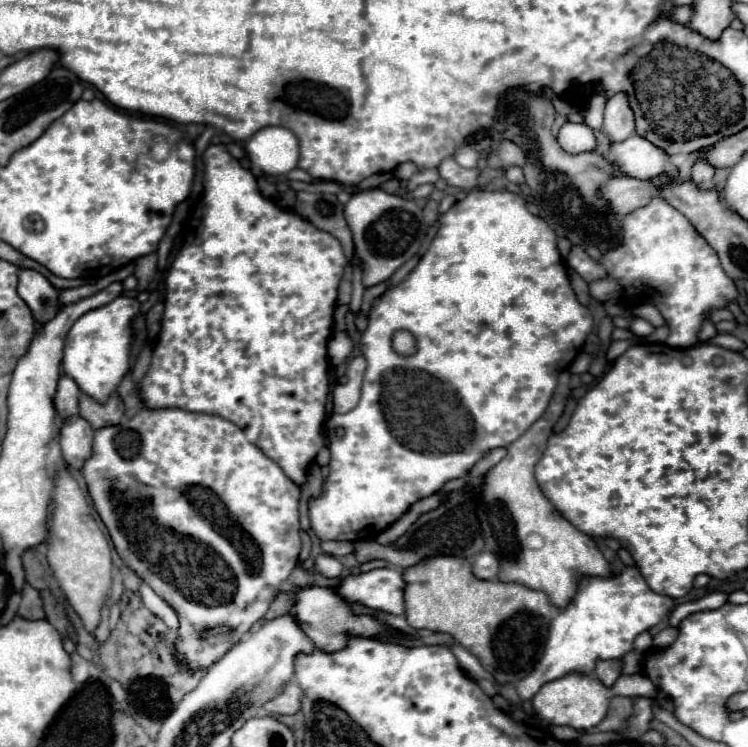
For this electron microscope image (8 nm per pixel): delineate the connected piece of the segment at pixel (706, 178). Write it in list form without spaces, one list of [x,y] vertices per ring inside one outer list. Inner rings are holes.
[[[694,163],[692,183],[698,189],[712,189],[714,187],[714,167],[710,167],[708,163]]]

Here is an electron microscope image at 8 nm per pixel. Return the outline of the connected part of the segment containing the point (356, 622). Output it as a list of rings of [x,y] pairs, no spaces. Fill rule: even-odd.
[[[308,587],[308,589],[298,589],[296,591],[298,599],[292,605],[292,613],[296,613],[298,623],[302,627],[302,631],[314,641],[314,645],[318,649],[324,649],[324,653],[336,653],[336,649],[344,649],[344,645],[348,645],[348,637],[344,637],[344,633],[356,633],[356,637],[388,637],[392,633],[402,635],[402,637],[410,637],[416,639],[418,635],[406,635],[400,631],[394,631],[384,619],[380,617],[372,617],[372,615],[356,615],[352,613],[350,605],[338,597],[332,589],[328,587]]]

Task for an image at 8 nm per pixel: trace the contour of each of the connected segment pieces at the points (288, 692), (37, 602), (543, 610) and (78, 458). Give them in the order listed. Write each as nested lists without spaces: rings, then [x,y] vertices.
[[[290,681],[284,689],[284,693],[280,693],[276,699],[268,701],[264,705],[264,709],[270,715],[294,715],[302,709],[302,699],[304,693],[300,693],[300,687],[296,685],[296,681]]]
[[[30,585],[24,587],[22,591],[22,603],[18,613],[26,619],[44,619],[44,609],[42,609],[42,599],[38,595],[36,589],[32,589]]]
[[[454,555],[428,557],[420,565],[412,565],[404,571],[404,599],[406,599],[406,621],[412,629],[432,629],[450,633],[460,645],[464,645],[472,655],[476,655],[486,671],[490,671],[496,681],[514,685],[520,677],[526,677],[534,669],[534,651],[544,649],[548,625],[554,617],[554,607],[544,591],[524,589],[520,583],[502,581],[480,581],[472,573],[468,559]]]
[[[70,417],[68,421],[64,421],[60,445],[62,455],[66,453],[66,463],[72,469],[82,469],[84,461],[92,457],[92,437],[94,429],[82,417]]]

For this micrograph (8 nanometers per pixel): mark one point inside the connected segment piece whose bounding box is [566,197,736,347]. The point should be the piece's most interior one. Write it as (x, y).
(660, 245)

